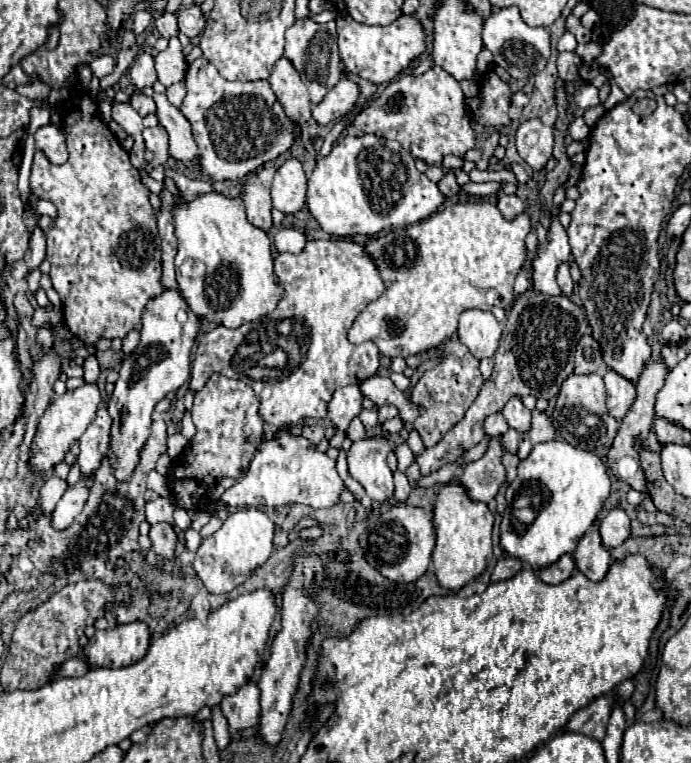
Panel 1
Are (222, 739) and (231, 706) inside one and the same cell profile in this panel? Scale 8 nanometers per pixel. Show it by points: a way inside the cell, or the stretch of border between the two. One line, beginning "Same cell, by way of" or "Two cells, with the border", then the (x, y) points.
Two cells, with the border (220, 705), (221, 711), (223, 711), (225, 717), (227, 718), (230, 729), (230, 736), (232, 736), (232, 738)

